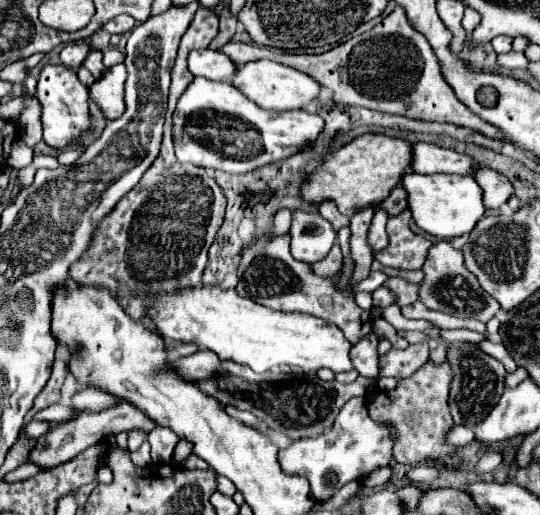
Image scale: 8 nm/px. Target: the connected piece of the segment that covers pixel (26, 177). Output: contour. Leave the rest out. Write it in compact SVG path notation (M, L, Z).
M35 164L29 165L26 168L23 168L19 171L18 181L19 181L19 188L23 189L26 187L29 187L31 183L33 182L35 172L39 168L35 168Z

